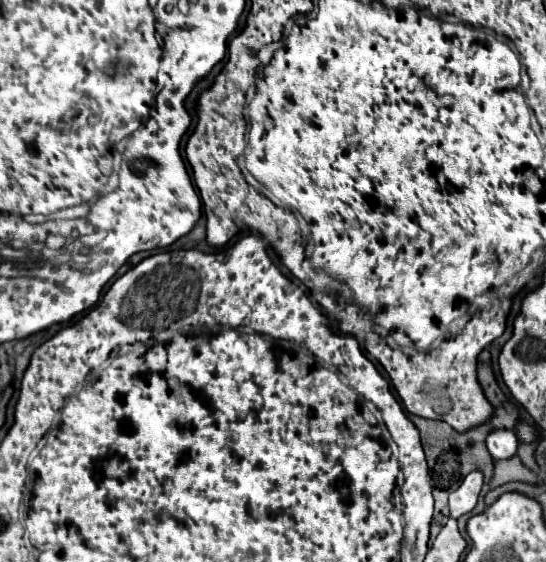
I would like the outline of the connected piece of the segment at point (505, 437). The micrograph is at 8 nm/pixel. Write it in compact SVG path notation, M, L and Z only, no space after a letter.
M492 430L486 438L486 448L494 460L512 458L516 454L516 446L518 438L514 436L514 430Z

